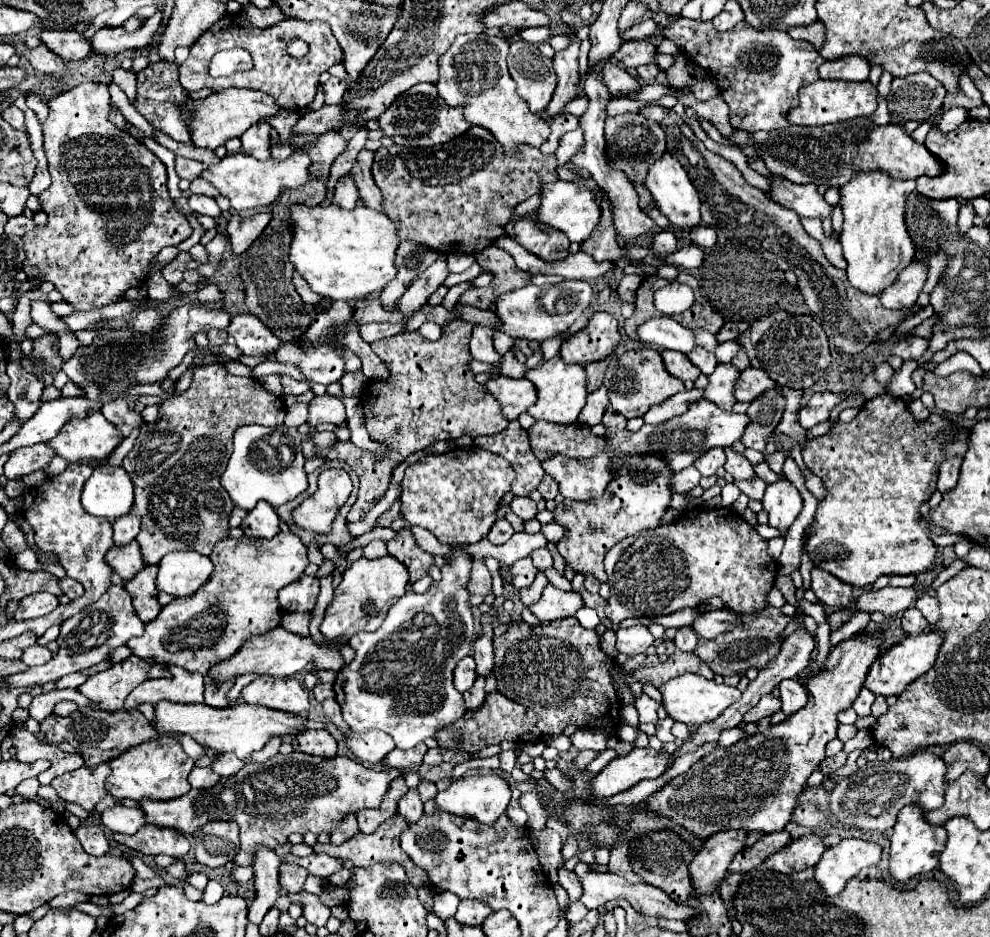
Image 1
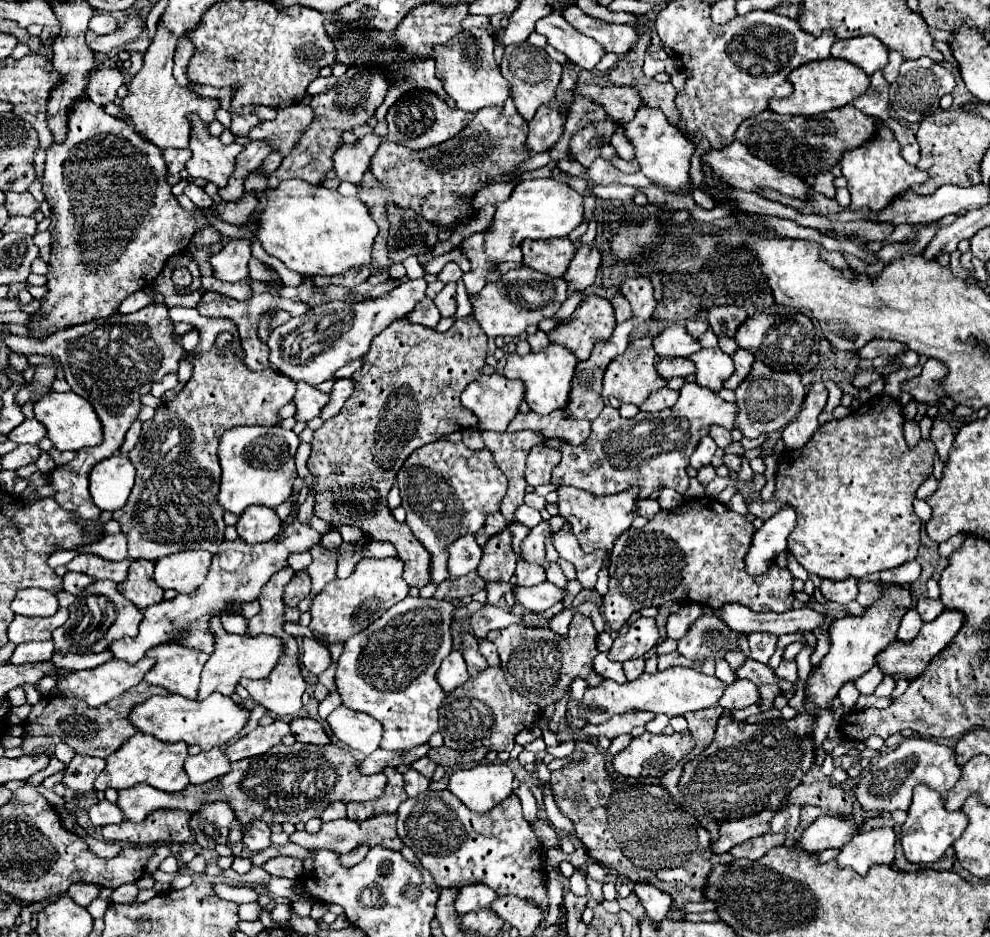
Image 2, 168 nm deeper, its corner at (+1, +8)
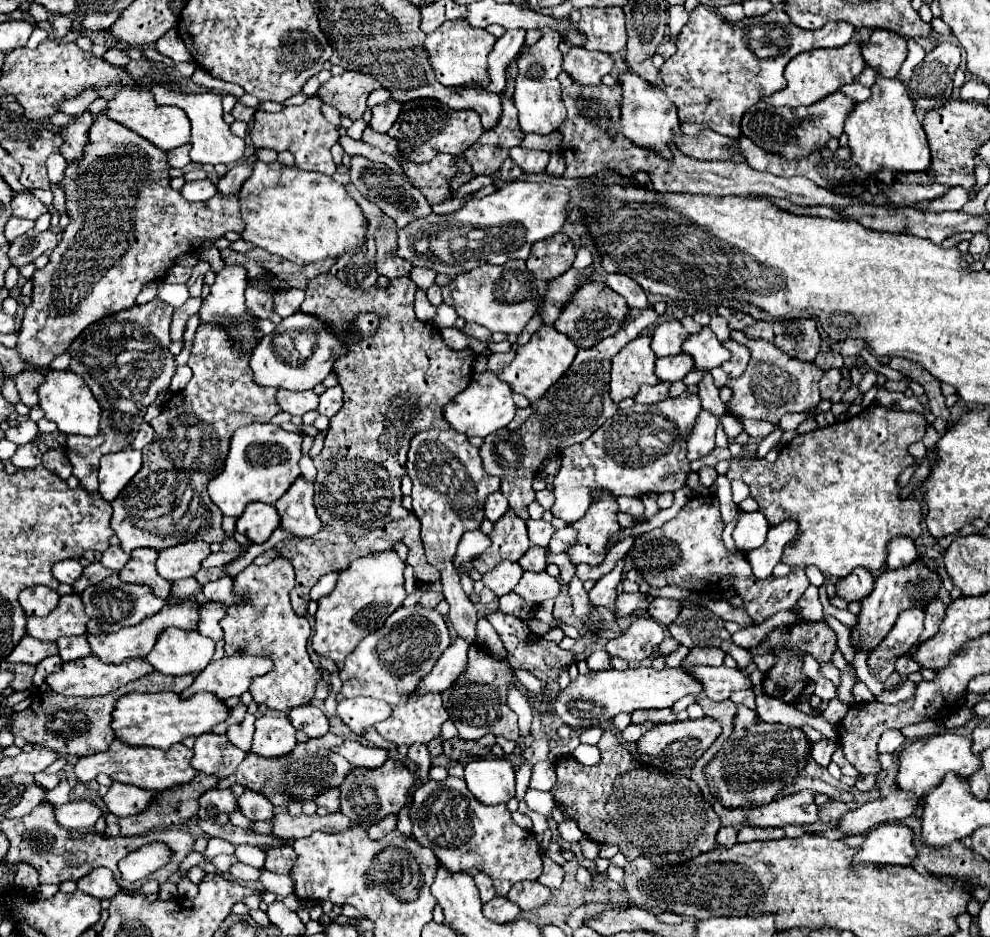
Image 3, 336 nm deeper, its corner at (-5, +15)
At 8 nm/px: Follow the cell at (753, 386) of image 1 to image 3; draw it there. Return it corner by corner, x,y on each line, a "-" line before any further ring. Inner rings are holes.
727,341
725,343
725,347
733,353
733,357
731,357
731,361
727,361
727,363
723,363
721,365
721,369
731,377
731,379
735,379
735,377
741,377
741,373
745,373
745,369
747,369
747,363
749,363
749,349
745,349
745,347
741,347
737,341

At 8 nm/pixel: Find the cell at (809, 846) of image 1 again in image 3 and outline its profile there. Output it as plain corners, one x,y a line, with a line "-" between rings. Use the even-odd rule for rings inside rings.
893,791
885,799
869,801
865,805
861,805
859,809
847,811
845,815
841,815
839,831
843,835
863,835
871,827
877,827
877,825
887,823
887,821
899,821
899,819
913,815
919,801
921,799
911,795
911,793

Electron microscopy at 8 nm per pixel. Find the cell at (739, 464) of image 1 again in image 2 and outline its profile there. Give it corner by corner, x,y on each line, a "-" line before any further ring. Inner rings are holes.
711,426
709,428
709,436
715,440
715,444
719,448
725,448
729,442
731,442
731,434
727,428
721,428
721,426

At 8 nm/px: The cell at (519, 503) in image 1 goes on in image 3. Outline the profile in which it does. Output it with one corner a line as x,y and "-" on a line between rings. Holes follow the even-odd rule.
549,489
537,491
535,497
537,497
537,503
539,503
545,511
551,511
551,507
553,507
553,503
555,503
555,497
553,497
553,493
551,493

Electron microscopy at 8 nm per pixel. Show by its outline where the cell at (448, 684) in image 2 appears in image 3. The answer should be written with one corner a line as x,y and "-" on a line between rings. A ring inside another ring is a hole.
457,637
451,647
439,657
435,663
433,671
421,681
417,693
427,693
427,691
445,691
447,687
453,685
453,681
465,673
467,665
467,649
469,643
461,637

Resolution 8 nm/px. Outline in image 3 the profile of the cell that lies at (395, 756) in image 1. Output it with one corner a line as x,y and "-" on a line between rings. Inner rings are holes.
349,739
341,747
335,747
333,751
343,755
351,765
367,767
367,769
381,767
389,759
387,749
383,749
383,747
367,747
367,745
361,745
357,741
349,741

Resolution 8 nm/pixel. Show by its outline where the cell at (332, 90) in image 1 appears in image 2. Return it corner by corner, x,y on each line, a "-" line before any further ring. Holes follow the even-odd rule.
319,76
319,78
315,78
315,80
309,84
307,94
315,96
315,94
321,94
321,92
327,92
331,86
335,86
335,82
337,82
337,78
335,78
335,76
329,76
329,78

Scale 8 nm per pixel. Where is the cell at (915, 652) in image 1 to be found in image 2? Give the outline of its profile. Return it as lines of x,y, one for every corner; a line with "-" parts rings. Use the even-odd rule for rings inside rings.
945,610
941,612
931,624
925,624
919,632
919,636
915,640
911,640
911,644
903,644
901,640
895,640
891,642
885,652
881,652
877,656
877,666
883,668
883,674
893,674
897,678
905,678
905,680
915,680
917,676
923,674
923,670
929,666
931,658
935,654
939,654
955,636
957,632
961,630
965,622
965,616
961,610

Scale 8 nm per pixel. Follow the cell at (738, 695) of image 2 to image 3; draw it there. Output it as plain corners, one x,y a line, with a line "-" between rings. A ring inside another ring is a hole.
721,665
721,667
691,667
685,671
703,683
705,695
711,697
713,701
725,701
735,691
753,689
749,675
741,669
729,669

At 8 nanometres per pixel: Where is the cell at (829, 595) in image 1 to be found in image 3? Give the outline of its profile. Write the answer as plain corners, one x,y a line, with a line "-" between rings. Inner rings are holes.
857,567
849,577
837,581
837,595
845,601
861,601
865,595
873,591
873,575
867,569

